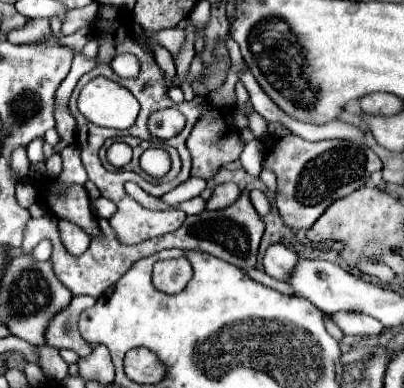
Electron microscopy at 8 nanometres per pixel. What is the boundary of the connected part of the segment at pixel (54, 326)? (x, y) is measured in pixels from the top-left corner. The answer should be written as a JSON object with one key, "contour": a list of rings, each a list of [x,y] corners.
{"contour":[[[89,295],[73,297],[71,303],[49,321],[45,331],[45,343],[55,349],[71,349],[79,357],[89,355],[91,345],[79,333],[79,315],[91,305],[95,305],[95,299]]]}

